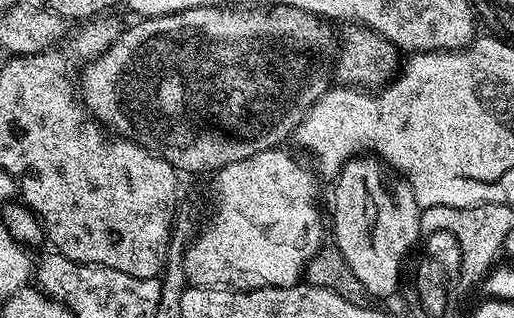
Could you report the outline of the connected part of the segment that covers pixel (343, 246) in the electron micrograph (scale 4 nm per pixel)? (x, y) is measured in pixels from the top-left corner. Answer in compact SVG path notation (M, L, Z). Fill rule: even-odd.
M355 155L342 166L336 176L334 198L332 200L332 224L334 226L334 244L358 281L364 285L369 297L384 298L395 292L402 274L402 266L408 252L413 248L422 233L419 228L419 216L422 207L415 193L404 178L394 175L386 163L377 155Z

